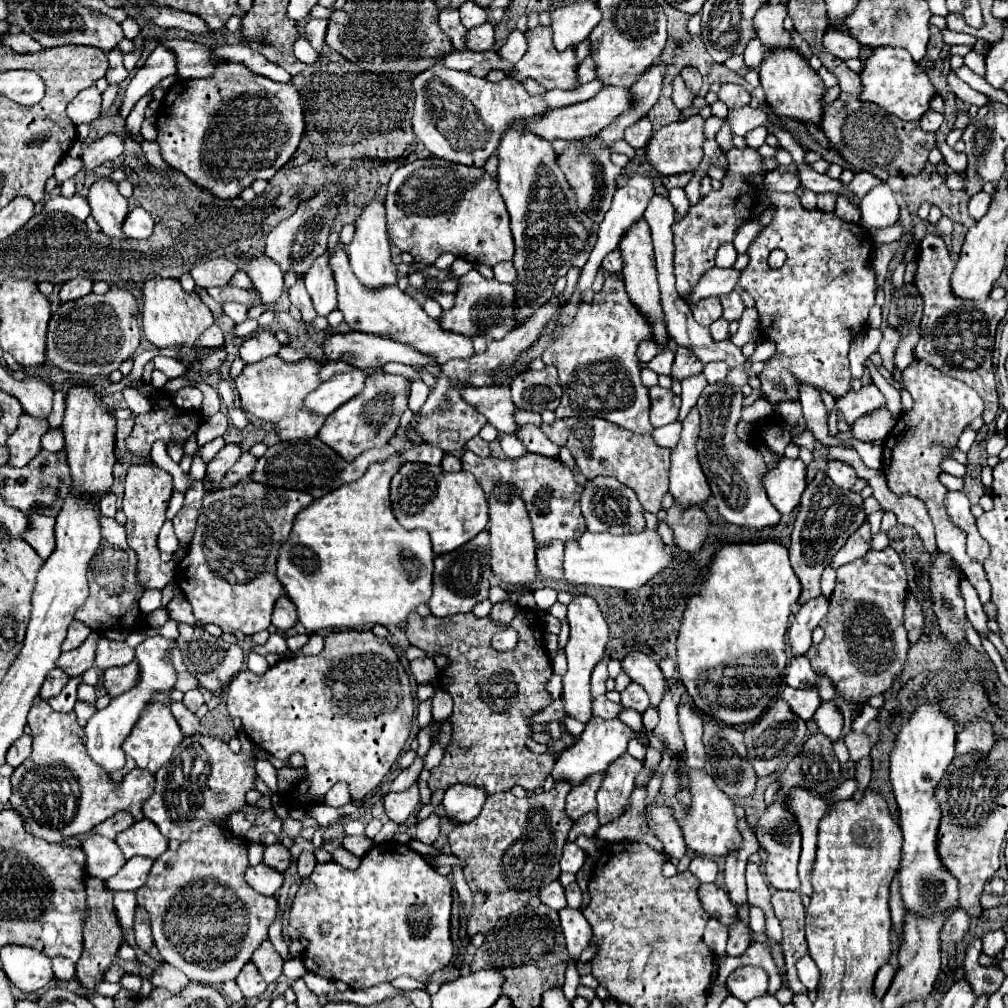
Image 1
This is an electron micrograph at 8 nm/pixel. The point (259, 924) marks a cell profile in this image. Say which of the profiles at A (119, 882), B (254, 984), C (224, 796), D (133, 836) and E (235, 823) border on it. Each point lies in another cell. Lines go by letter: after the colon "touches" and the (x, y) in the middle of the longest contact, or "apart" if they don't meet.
A: touches (148, 877)
B: touches (242, 968)
C: touches (199, 830)
D: touches (160, 854)
E: touches (232, 833)

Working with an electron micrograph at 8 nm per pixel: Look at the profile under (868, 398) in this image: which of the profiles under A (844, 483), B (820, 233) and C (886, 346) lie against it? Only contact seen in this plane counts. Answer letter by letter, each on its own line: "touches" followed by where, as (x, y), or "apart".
A: apart
B: touches (844, 394)
C: apart

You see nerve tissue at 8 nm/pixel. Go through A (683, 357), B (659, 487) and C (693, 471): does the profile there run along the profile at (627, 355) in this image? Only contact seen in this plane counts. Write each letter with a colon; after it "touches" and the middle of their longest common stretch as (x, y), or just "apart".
A: apart
B: touches (605, 420)
C: apart

